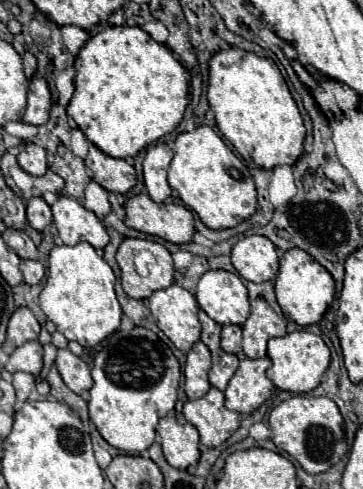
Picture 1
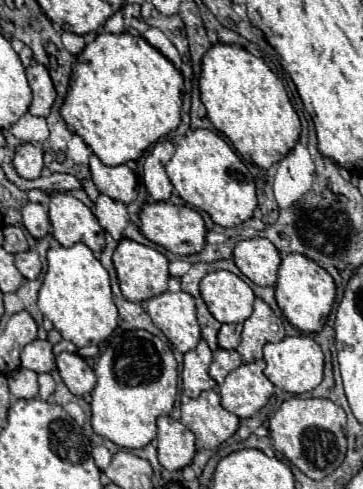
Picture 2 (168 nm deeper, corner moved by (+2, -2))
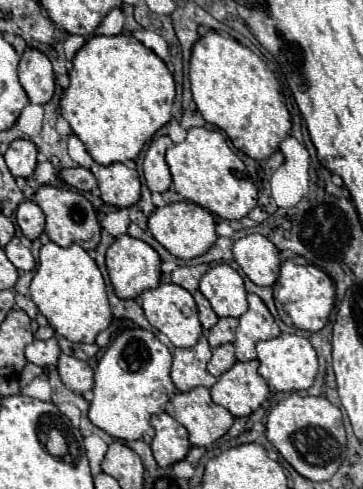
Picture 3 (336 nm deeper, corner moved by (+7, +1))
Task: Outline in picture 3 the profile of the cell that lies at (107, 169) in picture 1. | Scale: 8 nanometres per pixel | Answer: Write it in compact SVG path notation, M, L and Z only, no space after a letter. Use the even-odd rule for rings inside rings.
M93 163L91 173L97 179L101 199L105 203L117 207L129 207L139 201L141 181L137 169L129 169L123 163L113 163L113 165Z

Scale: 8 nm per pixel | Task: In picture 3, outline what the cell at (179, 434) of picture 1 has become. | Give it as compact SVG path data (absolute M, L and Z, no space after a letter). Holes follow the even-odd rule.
M167 413L153 415L151 425L155 429L151 449L159 467L171 467L173 463L185 459L191 449L187 429Z

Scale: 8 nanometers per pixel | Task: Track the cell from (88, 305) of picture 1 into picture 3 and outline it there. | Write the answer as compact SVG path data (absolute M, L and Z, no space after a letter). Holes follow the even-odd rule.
M49 241L41 247L39 267L31 281L31 299L55 333L75 343L93 343L97 333L107 329L113 320L103 275L97 263L79 245L59 247Z

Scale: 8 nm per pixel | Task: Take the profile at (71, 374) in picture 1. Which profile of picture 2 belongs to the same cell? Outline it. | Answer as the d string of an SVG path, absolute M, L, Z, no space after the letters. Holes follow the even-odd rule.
M62 352L56 356L56 366L64 384L74 396L84 396L96 386L94 370L84 362L82 356Z

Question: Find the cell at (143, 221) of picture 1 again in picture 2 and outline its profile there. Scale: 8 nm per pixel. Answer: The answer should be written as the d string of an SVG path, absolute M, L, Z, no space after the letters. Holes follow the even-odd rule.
M168 202L144 204L144 208L140 212L140 230L148 240L152 240L154 244L166 248L168 252L172 252L176 256L198 254L206 246L204 218L200 216L200 212L196 212L194 208L188 208L188 206L174 206Z

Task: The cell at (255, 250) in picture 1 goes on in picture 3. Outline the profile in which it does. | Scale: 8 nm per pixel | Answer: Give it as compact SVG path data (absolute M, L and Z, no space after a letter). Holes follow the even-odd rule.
M253 233L237 239L233 245L233 257L243 273L255 285L273 285L279 275L279 249L263 235Z

